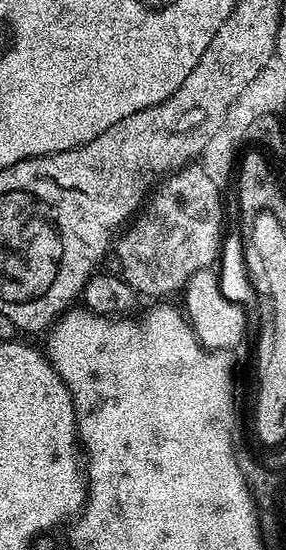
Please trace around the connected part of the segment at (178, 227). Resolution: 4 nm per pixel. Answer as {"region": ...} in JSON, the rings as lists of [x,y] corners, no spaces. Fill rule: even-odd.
{"region":[[[177,170],[174,174],[166,175],[150,191],[145,208],[134,215],[133,221],[118,235],[114,243],[113,250],[121,258],[122,279],[135,290],[137,295],[143,298],[144,296],[155,298],[151,300],[163,300],[166,299],[163,298],[166,294],[171,294],[174,290],[182,291],[187,281],[197,272],[210,270],[216,265],[225,237],[223,208],[225,200],[216,198],[215,187],[208,182],[205,172],[187,170],[186,173],[182,173]]]}

